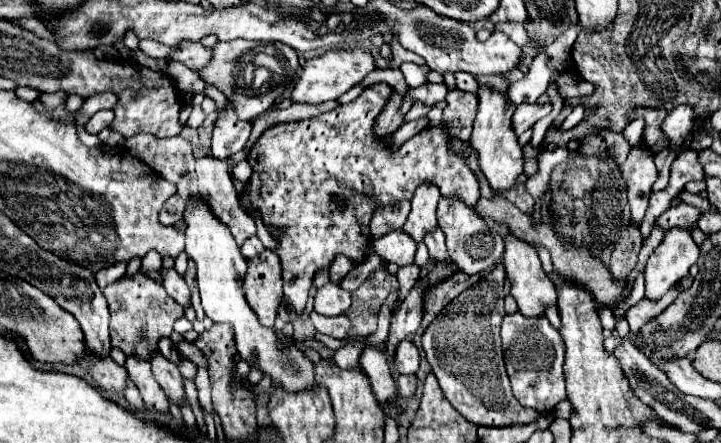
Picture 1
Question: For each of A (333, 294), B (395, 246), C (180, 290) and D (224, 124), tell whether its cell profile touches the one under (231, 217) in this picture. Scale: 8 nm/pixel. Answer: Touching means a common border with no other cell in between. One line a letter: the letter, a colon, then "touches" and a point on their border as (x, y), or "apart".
A: apart
B: apart
C: apart
D: touches (228, 157)

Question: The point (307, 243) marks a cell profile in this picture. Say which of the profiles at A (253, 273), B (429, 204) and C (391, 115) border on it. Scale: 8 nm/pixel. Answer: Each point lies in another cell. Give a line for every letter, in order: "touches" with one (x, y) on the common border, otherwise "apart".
A: touches (281, 273)
B: touches (426, 183)
C: touches (377, 116)

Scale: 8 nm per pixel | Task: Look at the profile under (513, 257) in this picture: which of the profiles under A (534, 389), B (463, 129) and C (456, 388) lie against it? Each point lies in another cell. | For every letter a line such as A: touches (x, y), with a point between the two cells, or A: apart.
A: touches (529, 316)
B: apart
C: touches (504, 268)

